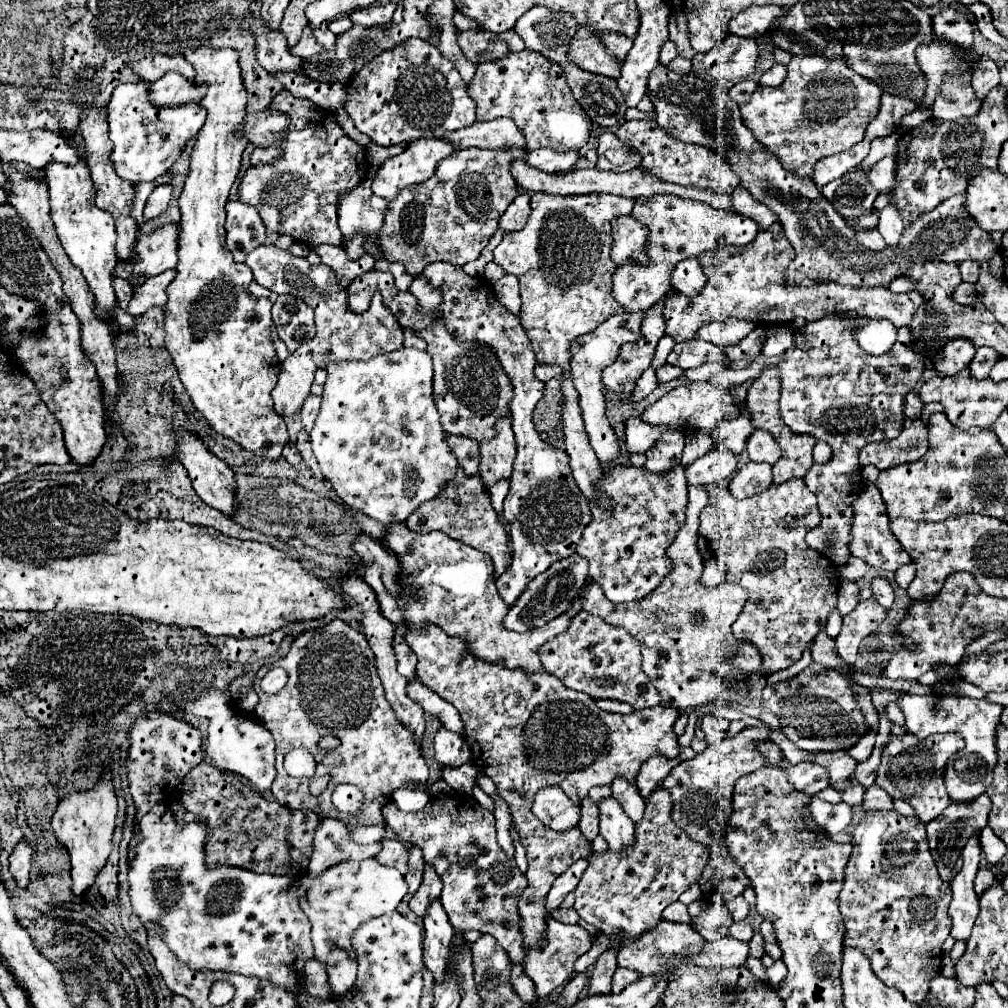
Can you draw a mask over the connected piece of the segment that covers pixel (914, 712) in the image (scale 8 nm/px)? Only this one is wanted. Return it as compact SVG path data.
M901 694L897 698L901 712L905 714L905 726L919 738L925 738L925 732L959 732L965 740L965 748L961 750L961 762L949 762L945 774L947 794L955 802L971 802L993 780L993 768L997 764L997 724L1001 718L1003 706L991 704L987 700L975 700L967 696L943 696L943 694L927 694L913 696Z

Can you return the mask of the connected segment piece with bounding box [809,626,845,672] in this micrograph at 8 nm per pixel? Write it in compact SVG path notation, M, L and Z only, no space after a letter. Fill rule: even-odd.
M825 626L819 628L819 632L817 632L817 636L813 638L813 642L811 642L809 648L811 648L811 656L813 656L815 662L819 662L819 664L825 666L825 668L833 668L833 670L837 670L837 672L845 672L845 670L841 668L841 662L835 658L835 654L837 654L837 650L835 650L835 640L827 636Z

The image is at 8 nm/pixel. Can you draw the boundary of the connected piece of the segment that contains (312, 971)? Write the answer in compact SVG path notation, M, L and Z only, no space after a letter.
M315 958L305 964L305 980L307 980L307 990L311 994L317 994L321 998L331 998L329 984L327 984L327 974Z

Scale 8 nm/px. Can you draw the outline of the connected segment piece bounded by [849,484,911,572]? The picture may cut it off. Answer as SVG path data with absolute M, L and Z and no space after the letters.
M869 484L863 488L863 492L853 502L853 512L855 512L853 514L853 532L851 532L851 544L849 544L851 556L865 560L873 568L881 568L881 570L889 570L889 572L895 572L899 566L903 566L911 560L911 556L901 548L899 540L893 536L893 532L889 528L887 510L885 510L885 504L881 500L881 492L877 490L877 486Z

